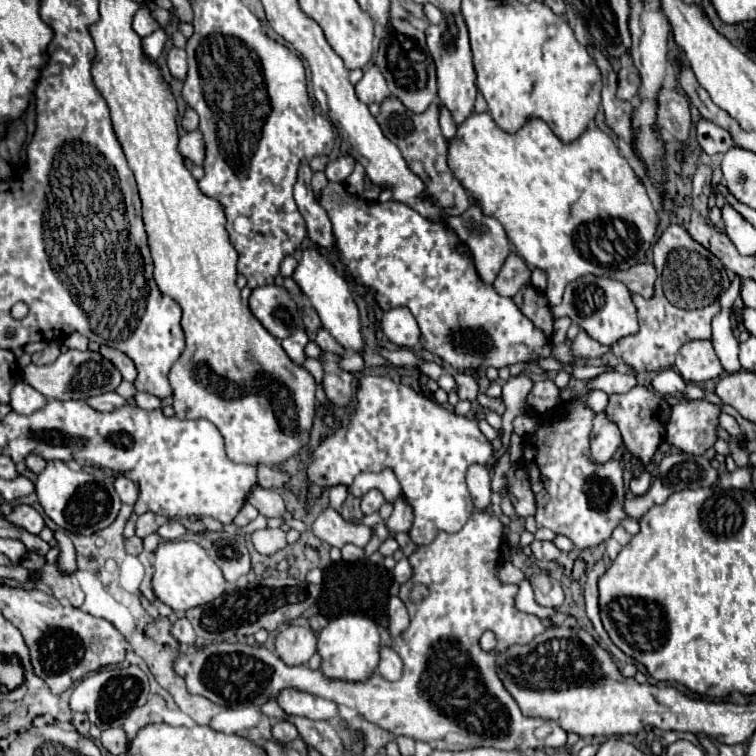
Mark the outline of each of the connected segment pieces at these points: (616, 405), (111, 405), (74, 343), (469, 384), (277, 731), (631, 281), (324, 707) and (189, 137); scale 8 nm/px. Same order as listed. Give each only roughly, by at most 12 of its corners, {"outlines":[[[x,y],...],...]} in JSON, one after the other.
{"outlines":[[[648,387],[610,395],[606,413],[618,423],[624,459],[644,470],[629,490],[646,493],[646,470],[666,435],[670,405]],[[118,393],[86,399],[96,411],[114,411],[124,407],[126,399]],[[72,333],[64,339],[68,349],[86,351],[88,337]],[[458,373],[459,399],[474,403],[478,383],[470,373]],[[276,721],[272,737],[278,743],[290,743],[298,731],[290,721]],[[638,263],[618,271],[632,293],[646,299],[654,295],[656,269],[650,263]],[[282,691],[278,705],[292,717],[328,721],[338,705],[300,691]],[[200,131],[180,137],[180,153],[204,165],[206,145]]]}

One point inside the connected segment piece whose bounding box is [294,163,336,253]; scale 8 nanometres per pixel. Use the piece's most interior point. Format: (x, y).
(317, 222)

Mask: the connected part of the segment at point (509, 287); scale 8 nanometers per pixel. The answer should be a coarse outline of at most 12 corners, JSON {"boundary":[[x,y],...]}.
{"boundary":[[516,253],[506,259],[492,285],[502,297],[514,297],[530,269]]}

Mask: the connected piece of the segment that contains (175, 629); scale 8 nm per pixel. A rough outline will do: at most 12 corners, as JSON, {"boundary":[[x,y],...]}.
{"boundary":[[178,617],[170,633],[182,645],[194,645],[196,633],[186,617]]}

